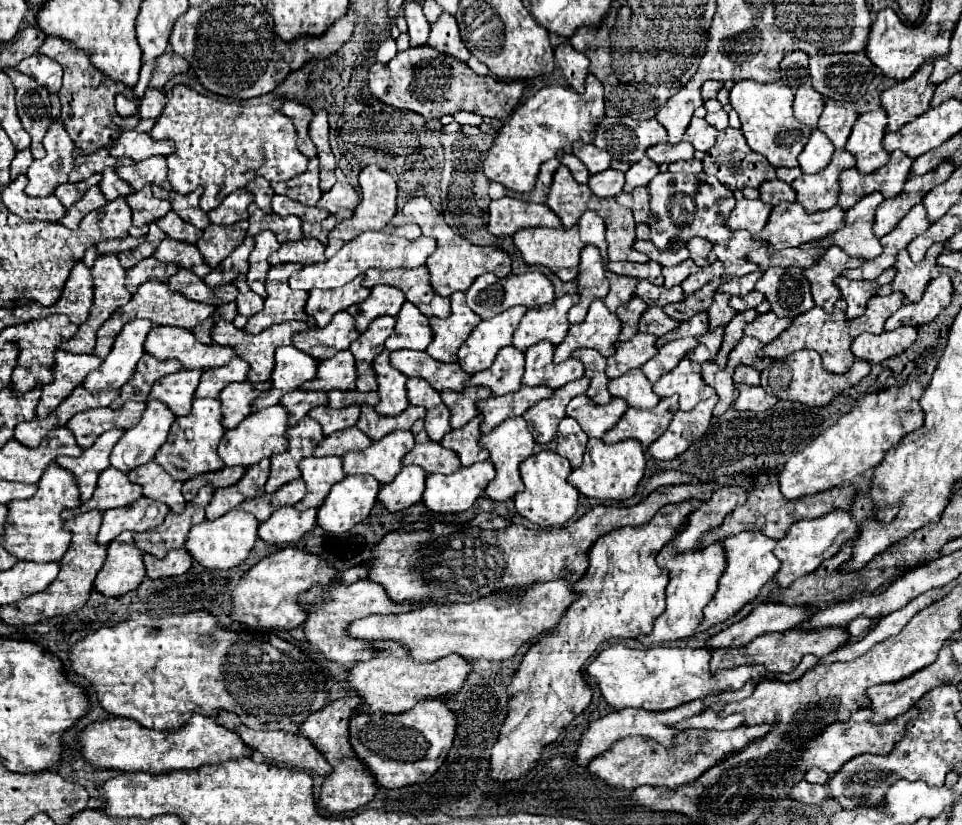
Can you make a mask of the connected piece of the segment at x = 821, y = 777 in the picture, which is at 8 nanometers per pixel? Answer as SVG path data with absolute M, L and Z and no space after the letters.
M808 769L808 773L806 773L806 777L804 777L806 781L810 781L810 783L820 783L820 785L828 785L828 781L830 781L830 775L826 773L826 771L822 771L822 769Z

